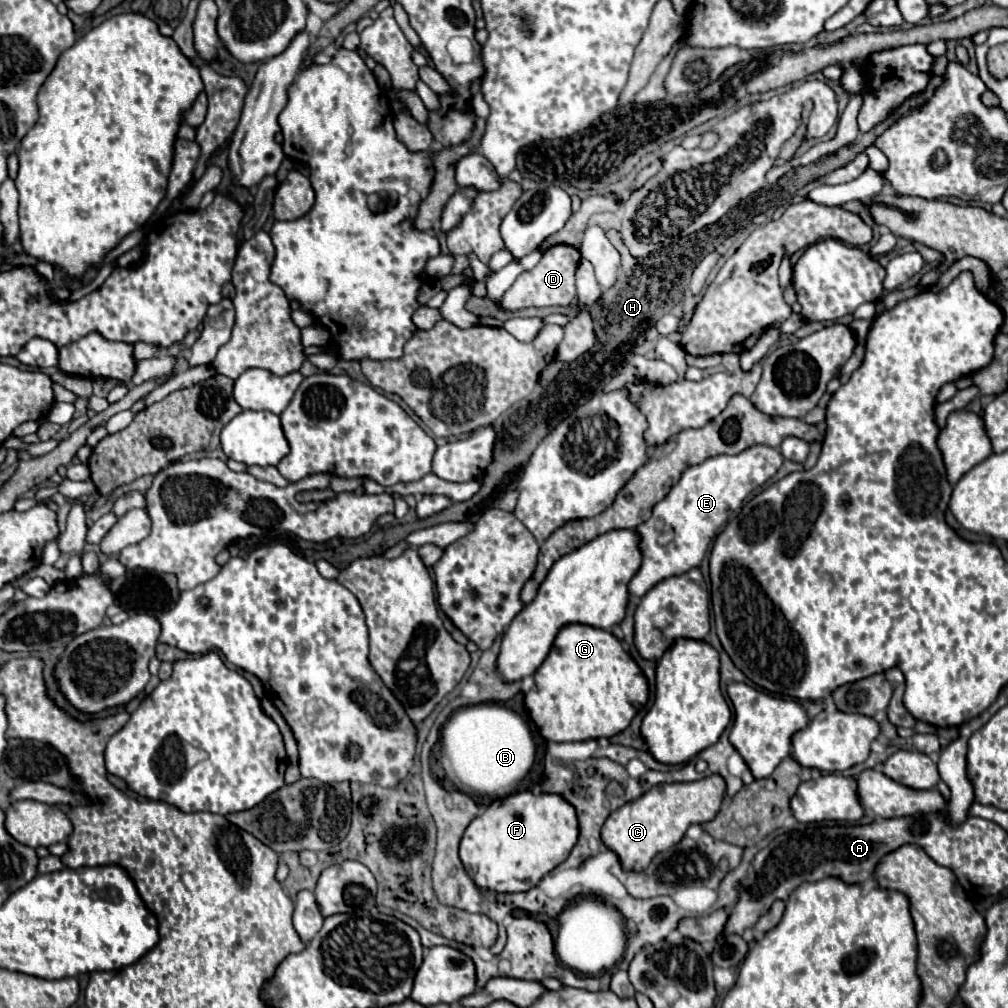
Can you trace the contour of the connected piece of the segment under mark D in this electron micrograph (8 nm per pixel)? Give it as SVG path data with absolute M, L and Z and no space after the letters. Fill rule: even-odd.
M557 244L549 248L539 264L527 272L523 272L503 294L501 308L505 310L519 310L519 308L541 308L541 306L569 306L575 302L575 270L581 260L581 254L577 248L567 244ZM575 258L575 262L573 262Z

